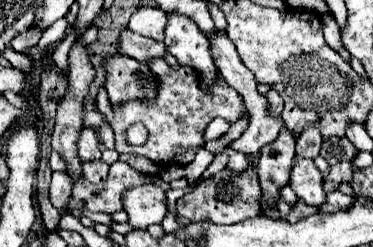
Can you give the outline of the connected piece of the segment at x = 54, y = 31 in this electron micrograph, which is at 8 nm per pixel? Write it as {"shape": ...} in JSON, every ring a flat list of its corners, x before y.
{"shape":[[61,18,57,22,53,22,47,32,43,32,41,40,39,40,39,48,47,48,49,44,55,44,55,42,61,42,63,36,65,36,65,28,67,28,67,20]]}

